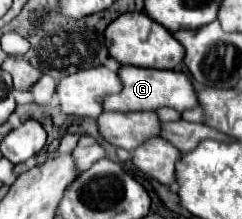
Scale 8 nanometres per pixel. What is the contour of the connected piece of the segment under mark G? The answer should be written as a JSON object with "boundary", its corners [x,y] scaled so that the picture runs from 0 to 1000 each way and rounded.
{"boundary":[[[496,297],[488,352],[504,370],[504,416],[479,434],[438,434],[421,489],[438,507],[636,507],[653,489],[711,489],[727,507],[769,507],[810,479],[810,416],[793,397],[785,352],[760,324],[661,324],[661,315],[595,315],[554,297]]]}

